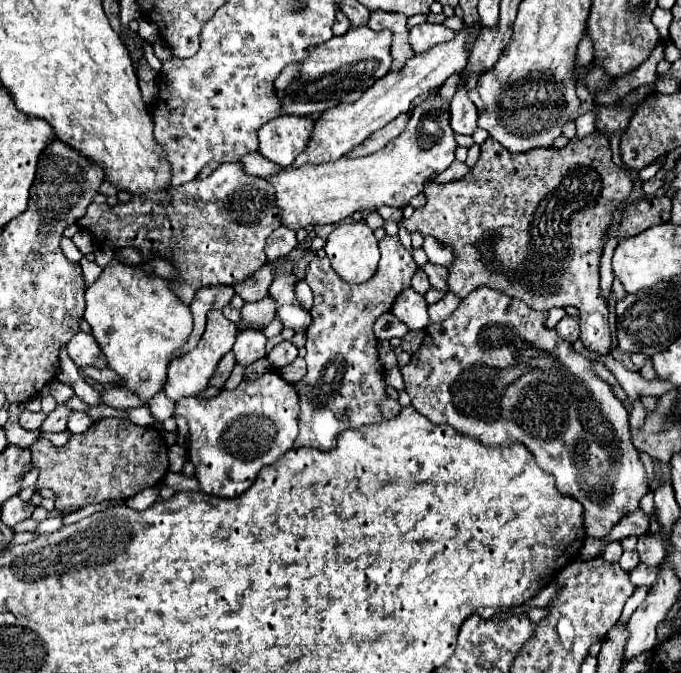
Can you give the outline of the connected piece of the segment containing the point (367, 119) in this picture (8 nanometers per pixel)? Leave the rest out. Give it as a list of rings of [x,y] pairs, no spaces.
[[[471,23],[463,25],[461,31],[455,31],[455,37],[447,43],[435,45],[429,51],[415,55],[407,59],[407,63],[399,71],[389,71],[385,77],[377,79],[363,95],[359,101],[349,103],[349,105],[337,105],[329,111],[325,111],[313,125],[313,133],[309,139],[309,145],[301,155],[295,159],[295,167],[301,167],[303,163],[327,163],[327,161],[337,161],[343,155],[347,155],[353,147],[361,145],[371,133],[379,131],[387,123],[391,123],[397,115],[405,113],[411,109],[411,101],[419,95],[429,93],[431,89],[441,87],[447,77],[453,73],[461,73],[467,65],[469,59],[469,43],[471,39],[477,39],[481,31],[481,23]]]

